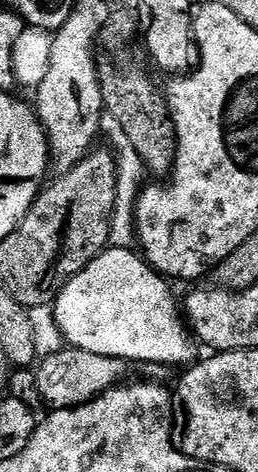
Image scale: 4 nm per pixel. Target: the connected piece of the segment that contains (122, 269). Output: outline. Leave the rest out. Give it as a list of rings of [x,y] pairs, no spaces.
[[[109,246],[56,297],[54,309],[57,326],[71,347],[90,350],[90,354],[113,356],[119,360],[140,364],[191,365],[197,359],[197,345],[178,311],[178,300],[172,297],[171,287],[173,288],[173,285],[160,273],[155,272],[143,255],[137,254],[132,248]]]

